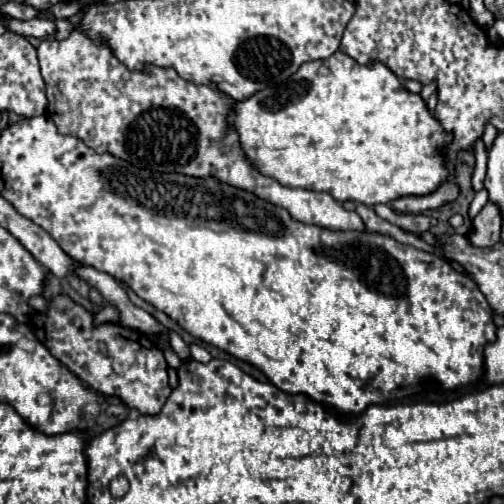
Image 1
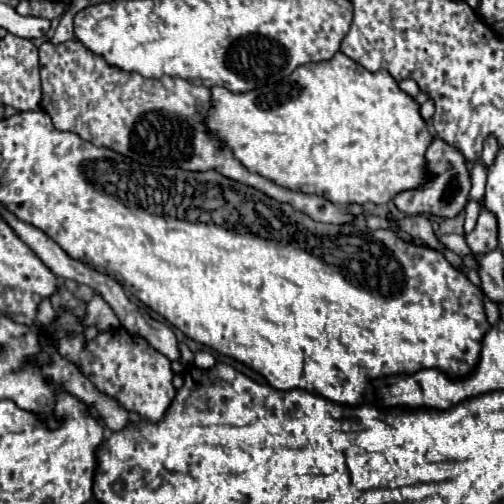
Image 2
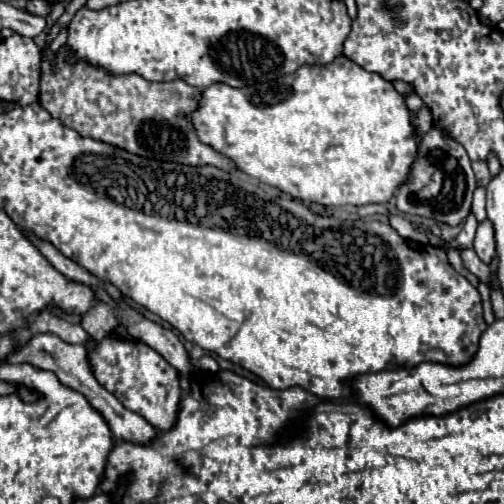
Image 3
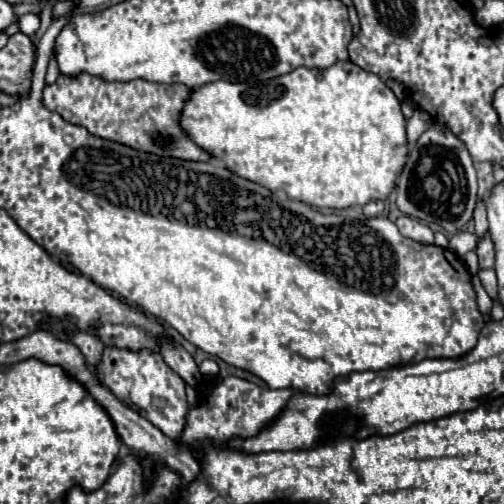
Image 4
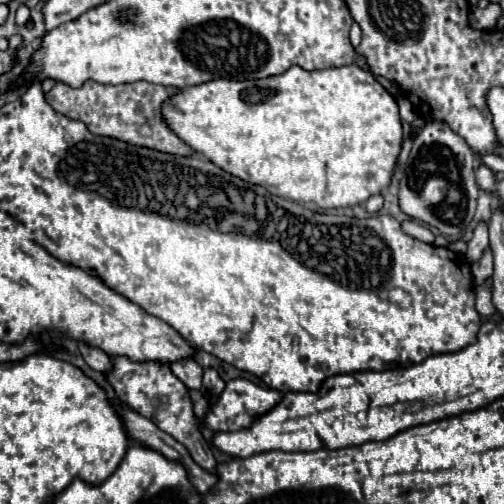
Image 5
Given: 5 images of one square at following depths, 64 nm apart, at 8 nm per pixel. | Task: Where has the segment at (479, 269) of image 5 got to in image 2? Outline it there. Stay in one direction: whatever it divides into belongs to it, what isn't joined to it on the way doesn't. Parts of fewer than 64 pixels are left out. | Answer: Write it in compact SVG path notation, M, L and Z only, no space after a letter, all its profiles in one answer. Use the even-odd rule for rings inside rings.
M482 210L476 222L476 228L466 234L466 244L468 248L476 254L476 252L490 252L492 248L498 246L498 224L496 224L496 216L490 210Z

